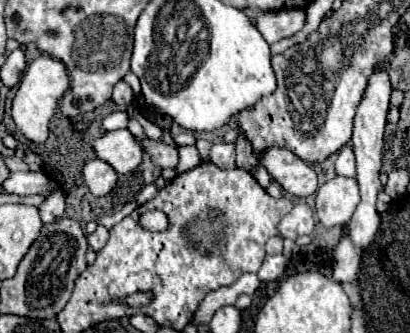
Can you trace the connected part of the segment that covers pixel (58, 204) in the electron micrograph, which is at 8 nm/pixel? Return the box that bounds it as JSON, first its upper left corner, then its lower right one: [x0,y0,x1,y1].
[39,193,65,223]

